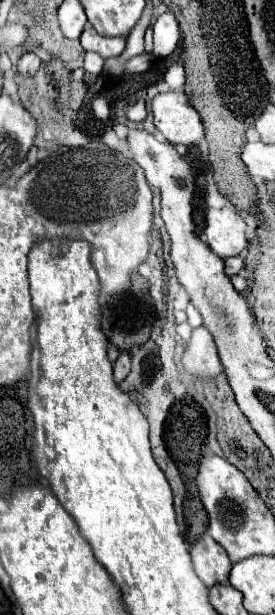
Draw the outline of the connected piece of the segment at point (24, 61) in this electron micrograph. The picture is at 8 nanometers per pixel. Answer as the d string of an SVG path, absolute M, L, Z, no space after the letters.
M24 53L20 59L18 59L18 73L24 75L24 77L30 77L38 71L40 67L40 59L34 55L34 53Z

